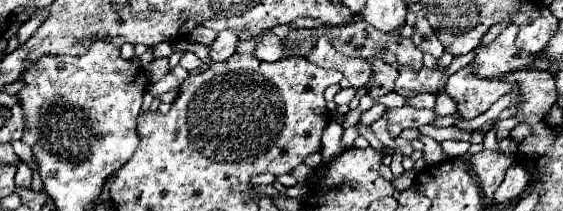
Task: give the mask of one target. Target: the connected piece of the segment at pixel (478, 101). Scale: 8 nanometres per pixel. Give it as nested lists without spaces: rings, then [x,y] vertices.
[[[472,64],[448,78],[444,92],[458,104],[458,114],[464,120],[472,120],[484,114],[500,96],[514,90],[514,84],[508,84],[500,78],[484,80],[472,72]]]

